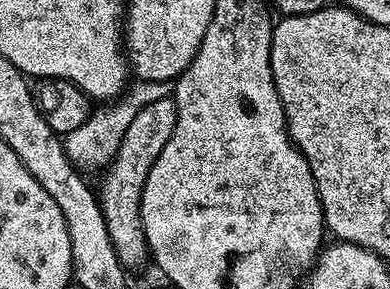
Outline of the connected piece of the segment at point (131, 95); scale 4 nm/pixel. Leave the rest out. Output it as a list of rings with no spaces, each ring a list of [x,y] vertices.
[[[173,80],[133,81],[130,89],[119,101],[96,108],[100,110],[93,109],[88,118],[82,120],[78,128],[74,128],[74,132],[63,135],[62,141],[68,159],[82,168],[85,168],[84,166],[107,167],[115,158],[118,148],[122,148],[122,136],[126,136],[126,132],[130,129],[130,120],[134,120],[134,116],[138,116],[138,112],[142,112],[146,104],[154,104],[154,100],[171,98],[175,93],[176,83]]]

